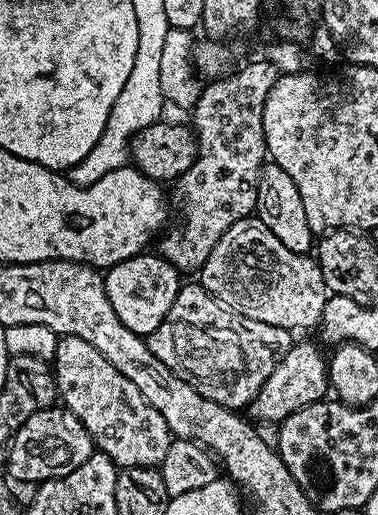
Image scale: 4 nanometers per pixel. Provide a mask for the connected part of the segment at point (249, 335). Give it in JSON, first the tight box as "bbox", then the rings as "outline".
{"bbox":[145,283,293,410],"outline":[[[194,283],[180,287],[173,306],[169,306],[169,314],[161,318],[161,326],[145,337],[147,348],[177,378],[189,382],[197,394],[232,410],[246,409],[261,386],[265,386],[265,378],[273,374],[277,362],[285,358],[293,343],[292,333],[232,312],[212,298],[202,283]]]}

